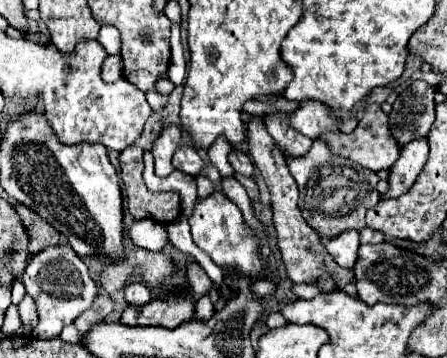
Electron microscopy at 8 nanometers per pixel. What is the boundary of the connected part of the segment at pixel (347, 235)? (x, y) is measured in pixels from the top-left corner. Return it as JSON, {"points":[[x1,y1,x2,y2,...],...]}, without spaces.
{"points":[[347,230,339,238,333,238,327,244,327,250,341,268,353,268,357,262,357,256,359,256,359,246,361,246,359,232]]}

